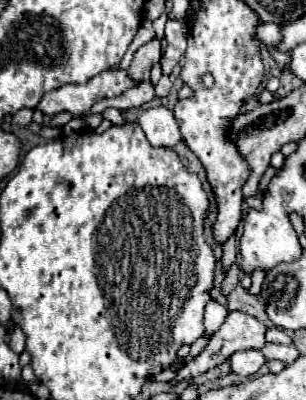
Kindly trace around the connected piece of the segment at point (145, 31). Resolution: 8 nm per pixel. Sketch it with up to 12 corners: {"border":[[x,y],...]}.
{"border":[[144,19],[118,69],[126,69],[136,49],[154,37],[152,21]]}

